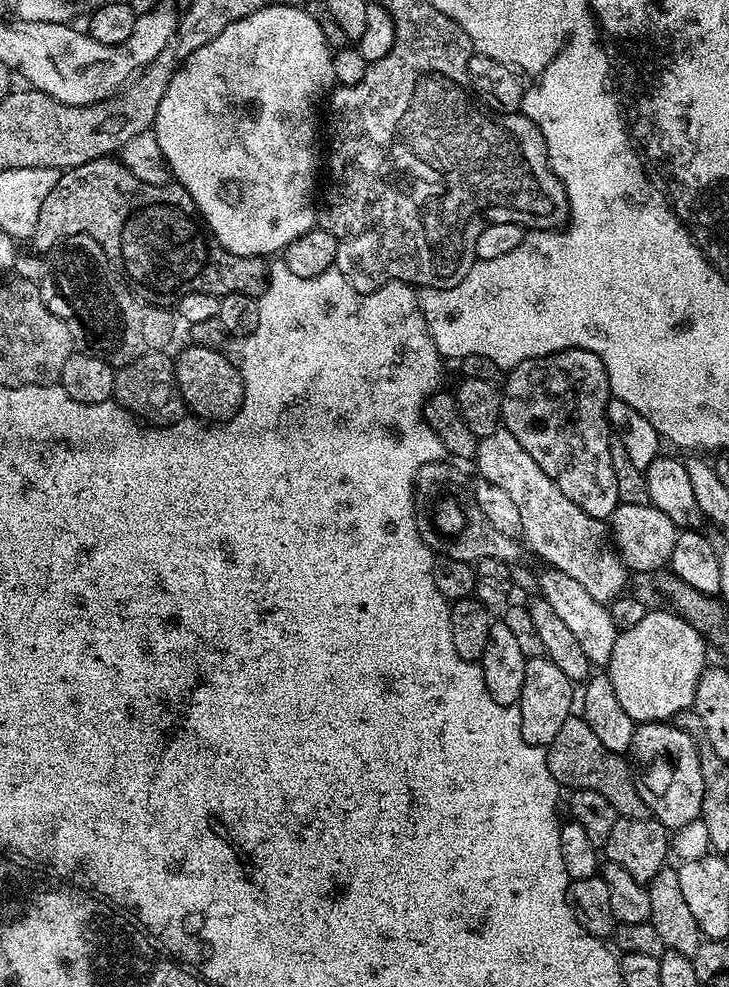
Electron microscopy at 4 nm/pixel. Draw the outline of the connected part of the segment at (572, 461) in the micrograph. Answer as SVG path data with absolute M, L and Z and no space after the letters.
M581 348L522 362L507 373L500 398L503 427L522 442L522 450L546 470L574 506L602 521L607 521L620 503L610 458L609 399L602 358Z

